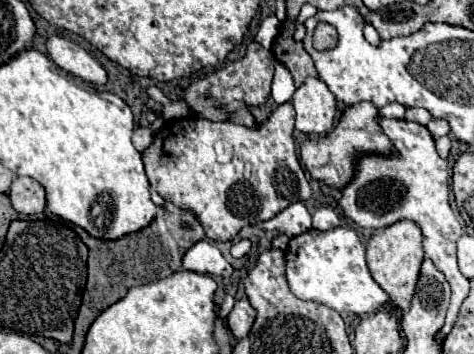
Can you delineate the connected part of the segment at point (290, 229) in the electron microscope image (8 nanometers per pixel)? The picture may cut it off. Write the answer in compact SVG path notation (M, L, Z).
M295 202L291 206L287 206L283 212L279 212L275 218L267 220L265 230L283 232L289 238L299 236L299 234L311 230L311 214L303 202Z

